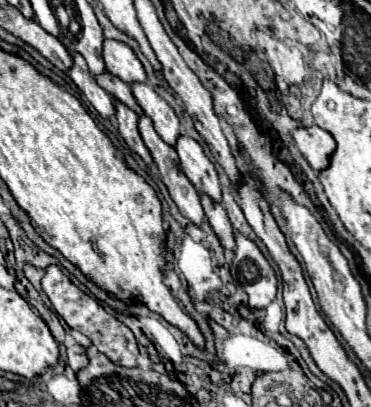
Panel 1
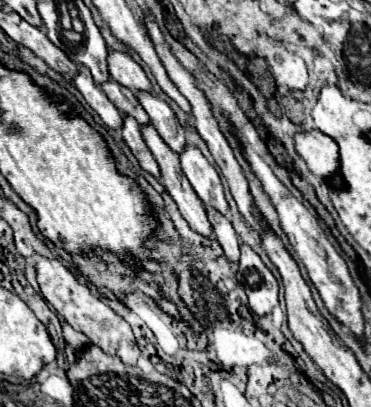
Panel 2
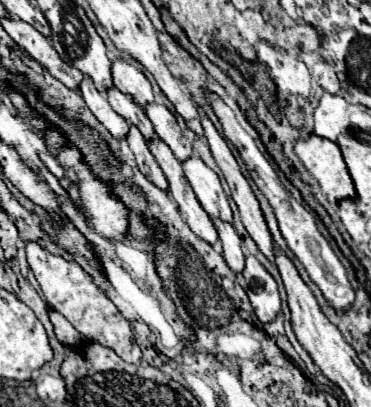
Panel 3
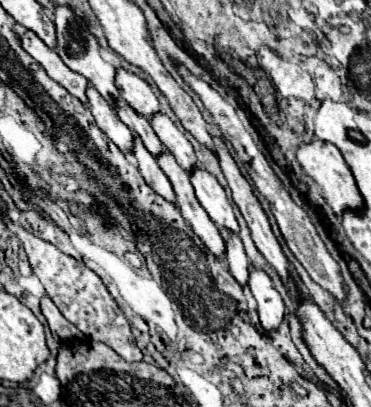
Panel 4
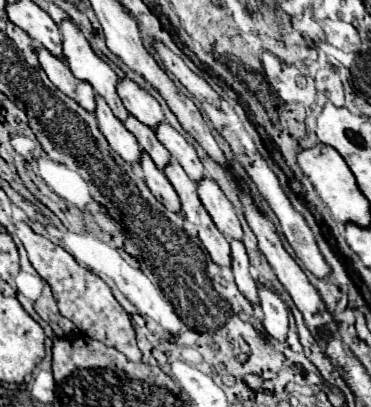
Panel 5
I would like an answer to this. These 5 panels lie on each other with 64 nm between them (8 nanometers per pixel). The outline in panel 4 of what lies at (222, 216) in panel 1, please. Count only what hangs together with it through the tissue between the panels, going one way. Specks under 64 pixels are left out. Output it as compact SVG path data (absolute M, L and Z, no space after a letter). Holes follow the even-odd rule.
M226 228L220 230L224 242L226 242L226 262L228 262L228 268L232 272L232 276L236 278L236 282L240 286L248 286L248 258L246 258L246 252L244 252L244 246L242 246L242 240L228 232Z

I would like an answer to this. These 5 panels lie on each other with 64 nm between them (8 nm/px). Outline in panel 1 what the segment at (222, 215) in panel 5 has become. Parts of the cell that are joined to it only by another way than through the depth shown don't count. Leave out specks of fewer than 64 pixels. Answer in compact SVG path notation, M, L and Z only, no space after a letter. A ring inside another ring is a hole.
M180 136L178 144L176 144L176 152L180 156L180 168L188 176L188 180L194 184L194 188L200 194L206 194L208 198L212 198L214 202L220 204L222 190L220 190L218 174L216 174L216 168L212 166L212 162L206 158L202 146L192 138Z

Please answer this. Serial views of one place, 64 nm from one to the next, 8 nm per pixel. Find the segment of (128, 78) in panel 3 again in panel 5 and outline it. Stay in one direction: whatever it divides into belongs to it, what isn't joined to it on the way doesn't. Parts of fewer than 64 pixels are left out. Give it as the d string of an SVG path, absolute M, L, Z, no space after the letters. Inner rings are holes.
M128 78L120 80L118 82L118 96L120 96L124 108L136 120L140 120L142 124L146 124L148 128L156 130L156 126L160 122L164 122L164 114L162 114L160 104L150 94L146 94L136 82L132 82Z

